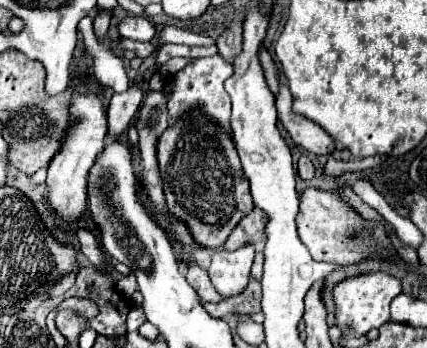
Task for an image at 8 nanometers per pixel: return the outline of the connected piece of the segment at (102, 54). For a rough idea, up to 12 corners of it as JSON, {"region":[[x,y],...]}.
{"region":[[89,16],[79,32],[95,78],[115,92],[129,88],[123,58],[97,40]]}

